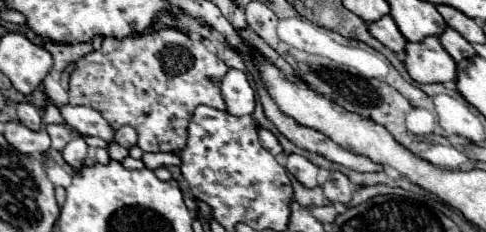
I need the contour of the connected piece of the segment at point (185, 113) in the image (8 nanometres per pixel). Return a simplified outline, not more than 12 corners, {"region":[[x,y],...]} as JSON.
{"region":[[177,29],[105,37],[69,105],[179,153],[227,69]]}

